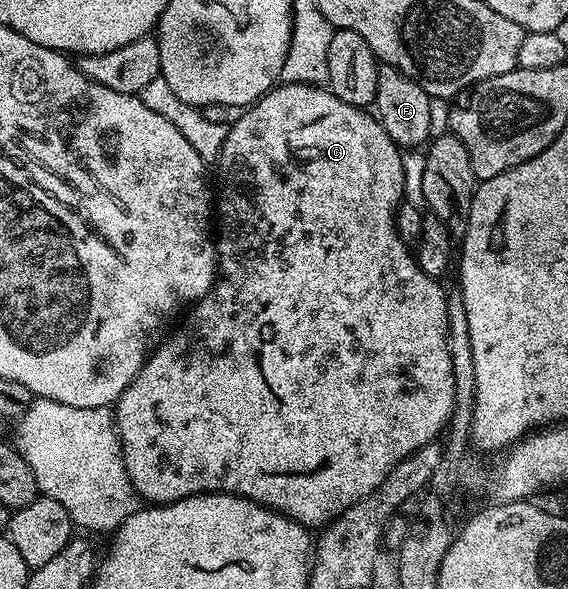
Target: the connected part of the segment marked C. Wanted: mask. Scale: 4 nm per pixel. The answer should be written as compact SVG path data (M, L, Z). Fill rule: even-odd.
M280 83L278 86L265 93L262 98L254 101L235 121L230 121L227 136L223 139L223 145L219 151L217 169L219 168L219 192L217 188L217 239L215 240L215 254L217 257L217 275L211 289L190 305L187 317L179 324L179 329L168 335L148 355L146 362L141 366L139 373L129 382L127 389L122 392L113 405L113 419L115 430L119 433L119 445L123 447L123 465L129 474L131 484L144 501L152 505L172 504L178 500L184 500L187 496L200 496L202 492L228 492L230 496L243 496L258 504L264 504L290 520L296 520L298 524L306 524L308 529L315 530L320 526L326 526L349 510L357 502L361 502L366 496L373 495L387 480L389 470L397 466L409 454L421 450L421 446L432 443L435 436L444 431L447 421L450 418L454 406L454 382L453 363L450 362L449 346L447 345L447 298L448 293L438 279L433 276L426 276L419 269L415 261L412 249L402 240L395 229L395 209L399 207L404 199L403 191L403 152L399 145L385 134L381 122L368 109L349 106L349 102L341 102L323 86L312 86L310 84L289 84Z

